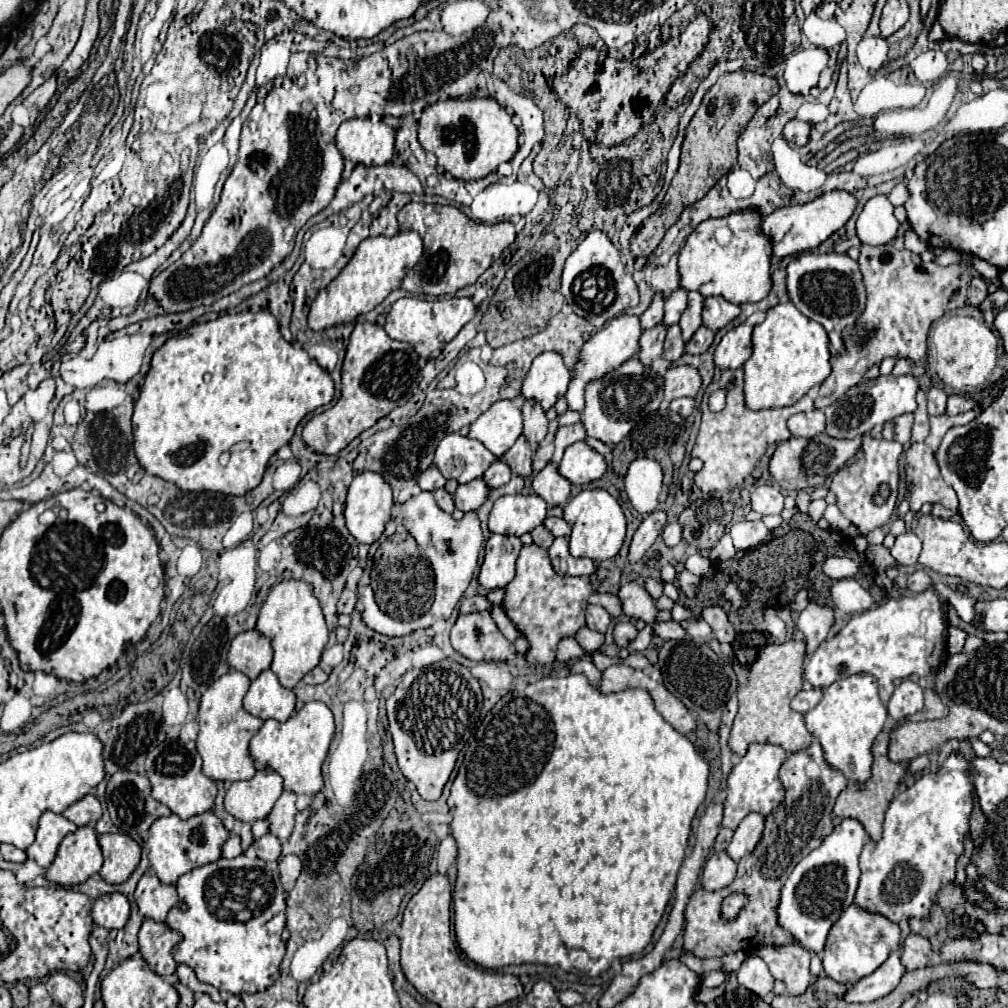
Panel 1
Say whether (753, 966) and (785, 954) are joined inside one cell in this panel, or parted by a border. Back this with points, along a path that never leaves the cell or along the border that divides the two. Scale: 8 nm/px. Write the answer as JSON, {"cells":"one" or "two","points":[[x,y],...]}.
{"cells":"two","points":[[754,953],[758,957],[761,957],[764,960],[764,963],[768,965],[768,969],[770,970],[770,973],[773,975],[773,978],[775,980]]}

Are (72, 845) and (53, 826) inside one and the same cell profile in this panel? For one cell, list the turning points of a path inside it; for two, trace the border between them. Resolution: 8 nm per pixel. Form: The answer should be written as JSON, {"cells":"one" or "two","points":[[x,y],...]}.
{"cells":"two","points":[[45,870],[48,870],[54,862],[58,847],[64,840],[64,837],[68,833],[76,831],[77,827]]}

